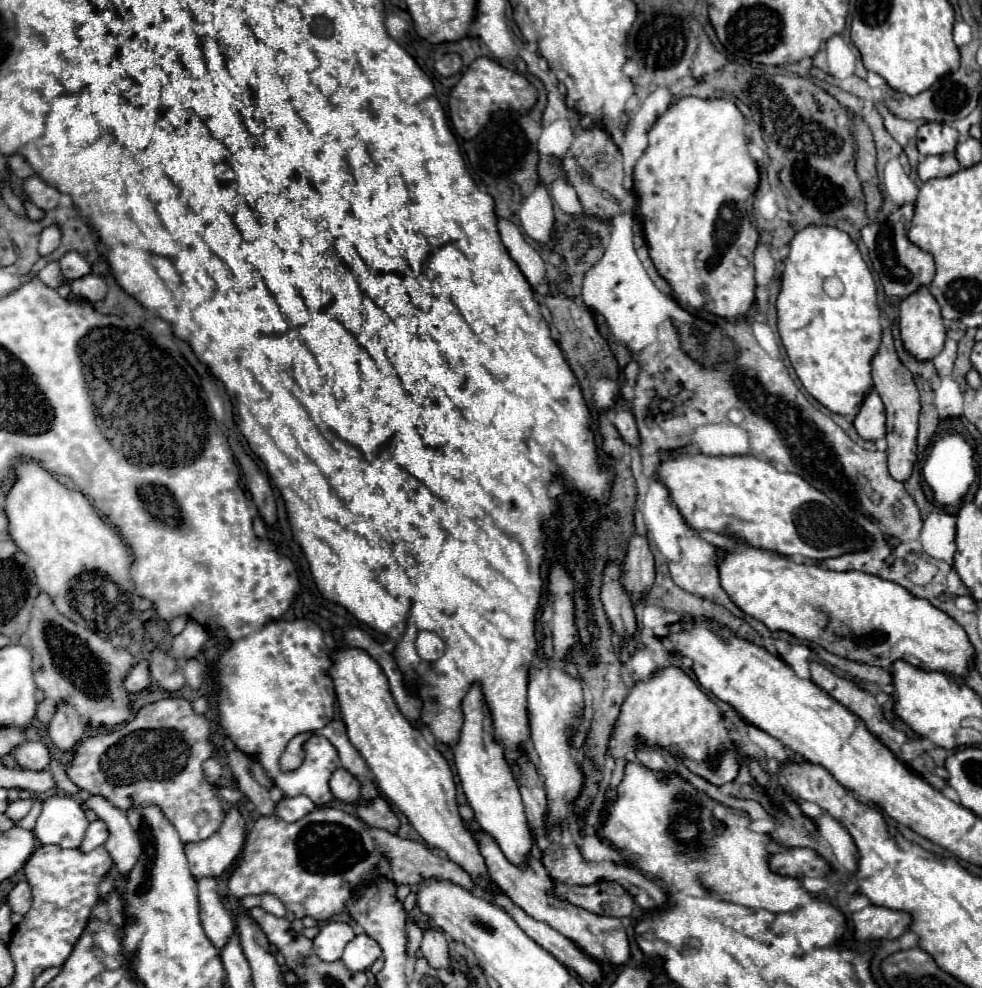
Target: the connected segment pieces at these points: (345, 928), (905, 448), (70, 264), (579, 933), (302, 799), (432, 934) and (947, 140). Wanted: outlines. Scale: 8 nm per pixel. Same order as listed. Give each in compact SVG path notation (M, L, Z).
M328 922L320 928L318 936L312 940L314 952L324 962L334 962L342 956L344 946L354 938L354 930L346 922Z
M884 330L882 344L878 354L872 360L872 378L874 378L874 390L880 394L884 406L886 406L886 442L888 442L888 470L890 476L898 482L906 482L912 474L914 462L916 462L916 432L918 432L918 416L920 416L920 396L918 388L914 384L914 378L910 370L898 360L894 340L890 330Z
M70 250L60 258L60 270L66 280L76 280L90 272L90 264L86 262L86 258L80 252Z
M484 830L474 832L474 840L478 844L480 854L484 856L484 862L486 862L486 868L488 868L488 874L492 876L492 880L528 916L550 924L554 930L558 930L560 934L570 938L576 946L580 946L590 958L598 958L600 962L610 962L610 964L616 964L616 966L628 962L630 946L628 946L628 938L626 938L626 928L624 928L620 918L596 916L596 914L592 914L588 910L582 910L582 908L576 908L576 906L572 906L568 902L556 900L552 896L552 892L550 892L552 880L550 880L548 870L544 868L544 864L540 860L536 860L534 856L528 856L526 858L526 866L516 866L502 854L500 846L496 844L496 840L492 836L488 836Z
M294 796L294 798L282 798L276 804L276 816L280 816L286 822L298 822L306 814L314 810L314 802L308 796Z
M434 928L424 930L420 954L430 962L434 968L450 968L450 952L448 952L448 942L446 934Z
M926 122L918 128L918 152L922 156L954 152L958 138L960 134L952 126L940 122Z

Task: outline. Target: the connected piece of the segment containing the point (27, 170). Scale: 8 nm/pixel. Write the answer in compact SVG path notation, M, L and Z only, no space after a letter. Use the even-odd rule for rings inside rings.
M12 154L6 158L8 160L8 168L18 176L18 178L28 178L28 174L34 174L32 166L28 166L26 158L20 154Z

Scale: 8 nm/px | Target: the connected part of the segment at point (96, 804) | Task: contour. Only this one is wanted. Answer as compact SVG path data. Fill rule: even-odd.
M90 796L88 800L84 800L84 806L108 826L110 834L104 848L110 852L118 872L128 874L128 870L132 870L136 858L140 856L140 840L136 838L128 816L104 796Z

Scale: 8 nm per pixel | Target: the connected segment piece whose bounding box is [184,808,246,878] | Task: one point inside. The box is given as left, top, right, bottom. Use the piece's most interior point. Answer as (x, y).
(214, 856)

